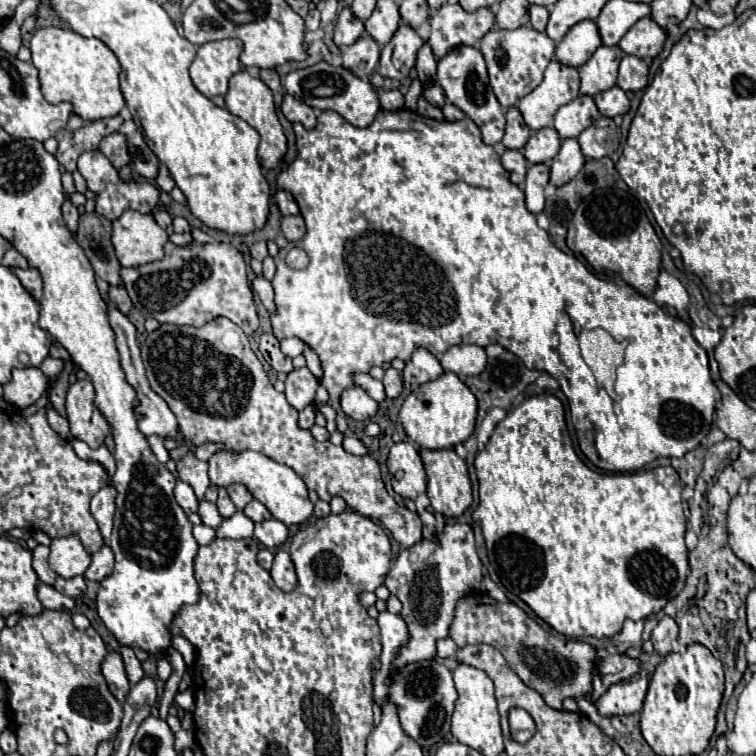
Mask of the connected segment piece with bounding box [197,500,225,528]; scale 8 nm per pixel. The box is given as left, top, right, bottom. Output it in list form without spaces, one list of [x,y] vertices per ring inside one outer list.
[[[205,500],[199,504],[199,512],[197,512],[197,514],[199,514],[201,520],[203,520],[207,526],[211,526],[211,528],[217,528],[217,526],[225,520],[225,518],[221,518],[217,506],[211,504],[211,502],[205,502]]]

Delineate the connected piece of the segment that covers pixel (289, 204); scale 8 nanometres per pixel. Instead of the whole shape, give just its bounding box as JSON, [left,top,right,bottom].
[275,190,299,216]

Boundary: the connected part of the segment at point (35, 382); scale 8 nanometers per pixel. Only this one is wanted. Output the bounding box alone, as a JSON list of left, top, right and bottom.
[3,368,47,408]

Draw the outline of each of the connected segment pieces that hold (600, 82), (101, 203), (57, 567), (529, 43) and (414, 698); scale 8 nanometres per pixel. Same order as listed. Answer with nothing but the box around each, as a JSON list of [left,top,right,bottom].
[[579,44,623,96],[77,150,159,220],[49,534,91,578],[481,26,555,108],[389,660,457,750]]

